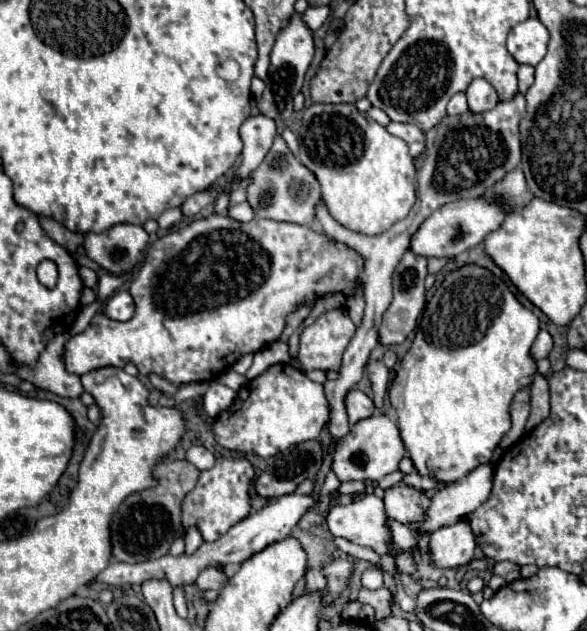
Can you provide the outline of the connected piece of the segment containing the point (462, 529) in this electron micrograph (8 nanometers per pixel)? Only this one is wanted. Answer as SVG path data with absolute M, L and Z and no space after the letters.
M466 517L454 525L440 527L430 537L430 557L438 567L468 565L474 557L474 549L476 539Z

